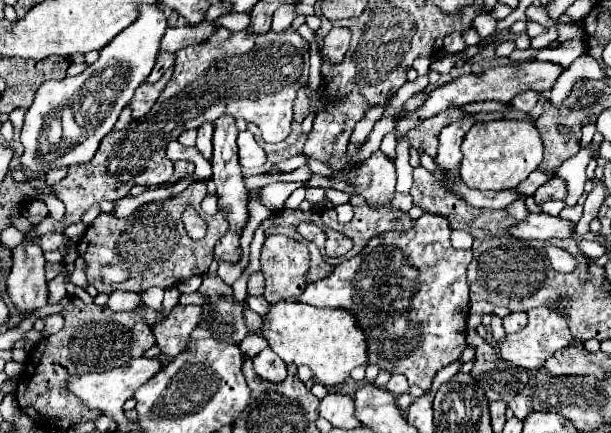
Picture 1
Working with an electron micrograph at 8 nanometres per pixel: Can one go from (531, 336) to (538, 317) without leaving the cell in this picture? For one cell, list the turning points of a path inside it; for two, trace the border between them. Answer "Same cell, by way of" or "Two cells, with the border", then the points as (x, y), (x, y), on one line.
Same cell, by way of (540, 328)

